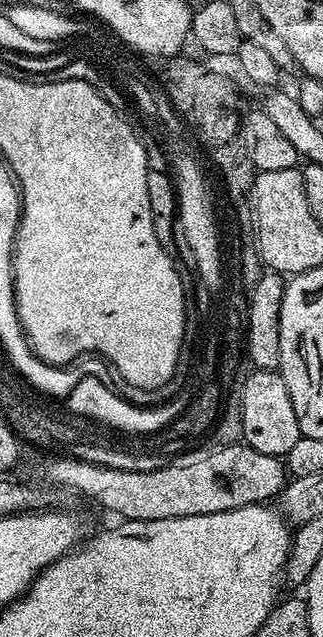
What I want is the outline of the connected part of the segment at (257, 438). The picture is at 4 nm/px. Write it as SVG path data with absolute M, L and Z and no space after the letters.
M253 368L251 372L240 393L243 444L254 451L262 451L262 455L287 458L290 447L294 447L294 443L298 443L300 438L298 419L294 416L294 403L290 403L290 391L286 391L286 383L280 378L279 372L257 368Z

